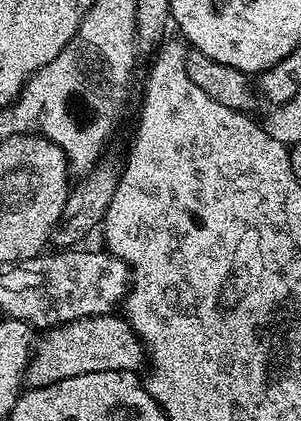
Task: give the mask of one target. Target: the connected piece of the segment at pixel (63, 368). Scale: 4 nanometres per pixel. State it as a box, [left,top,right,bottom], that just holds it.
[24,313,146,387]

